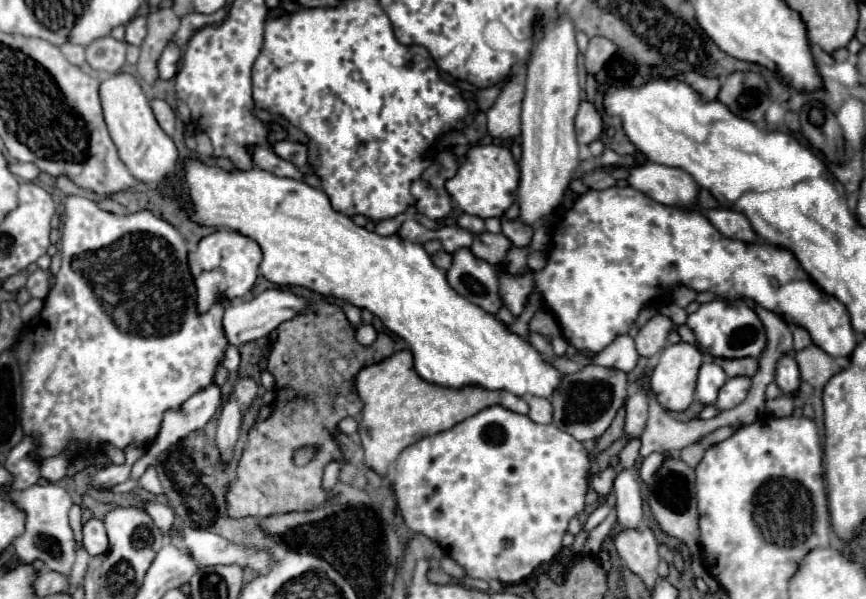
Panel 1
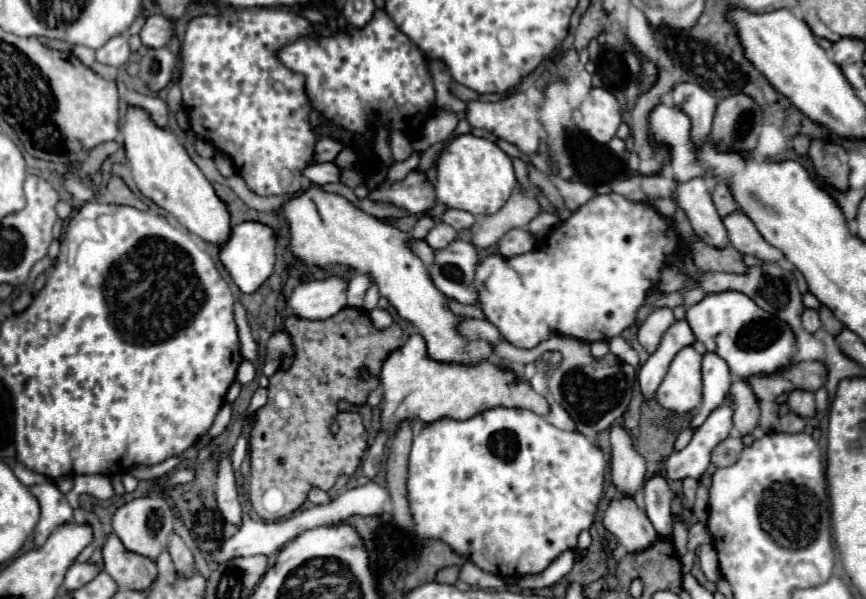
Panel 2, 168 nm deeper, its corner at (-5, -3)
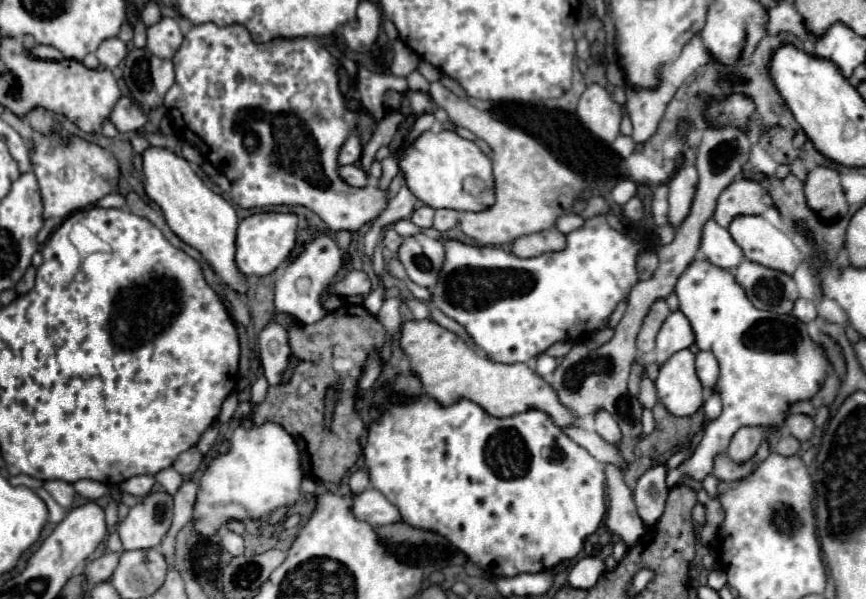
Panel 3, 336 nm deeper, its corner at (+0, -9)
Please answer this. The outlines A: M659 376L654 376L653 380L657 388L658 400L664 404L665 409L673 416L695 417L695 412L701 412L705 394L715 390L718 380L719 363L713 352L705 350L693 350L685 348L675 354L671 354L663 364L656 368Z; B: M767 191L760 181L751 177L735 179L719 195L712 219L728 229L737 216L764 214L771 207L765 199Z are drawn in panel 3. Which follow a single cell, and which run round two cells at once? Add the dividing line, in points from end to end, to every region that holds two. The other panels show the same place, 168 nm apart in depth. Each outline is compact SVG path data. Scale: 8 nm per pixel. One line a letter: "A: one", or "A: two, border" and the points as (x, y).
A: two, border (695, 350), (695, 373), (705, 393)
B: one

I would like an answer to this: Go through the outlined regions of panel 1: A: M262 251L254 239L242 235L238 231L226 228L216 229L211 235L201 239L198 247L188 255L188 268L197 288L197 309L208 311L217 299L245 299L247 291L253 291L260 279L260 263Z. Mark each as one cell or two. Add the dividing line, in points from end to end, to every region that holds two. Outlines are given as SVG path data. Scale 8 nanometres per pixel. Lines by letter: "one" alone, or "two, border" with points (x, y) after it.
A: one

